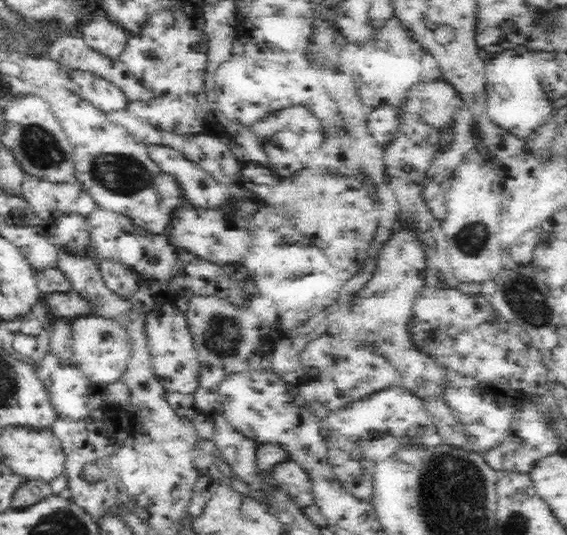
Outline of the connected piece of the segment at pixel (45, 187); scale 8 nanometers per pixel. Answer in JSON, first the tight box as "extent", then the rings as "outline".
{"extent":[19,175,96,223],"outline":[[[27,175],[19,188],[29,203],[29,215],[40,223],[67,213],[86,216],[96,208],[93,197],[79,181],[52,182]]]}

